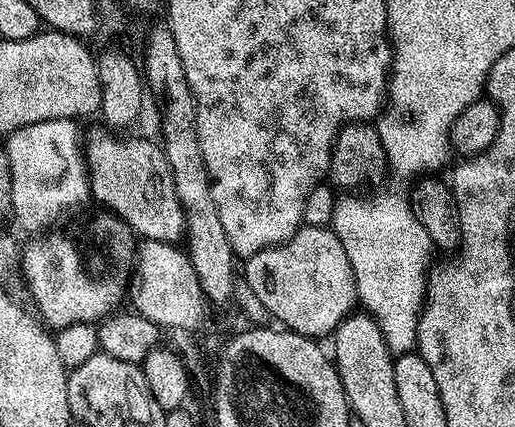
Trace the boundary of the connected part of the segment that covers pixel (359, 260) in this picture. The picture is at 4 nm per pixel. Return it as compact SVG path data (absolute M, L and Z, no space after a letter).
M346 194L334 205L332 231L340 238L358 287L361 307L380 326L391 354L415 351L418 318L426 303L432 245L411 201L402 196Z

